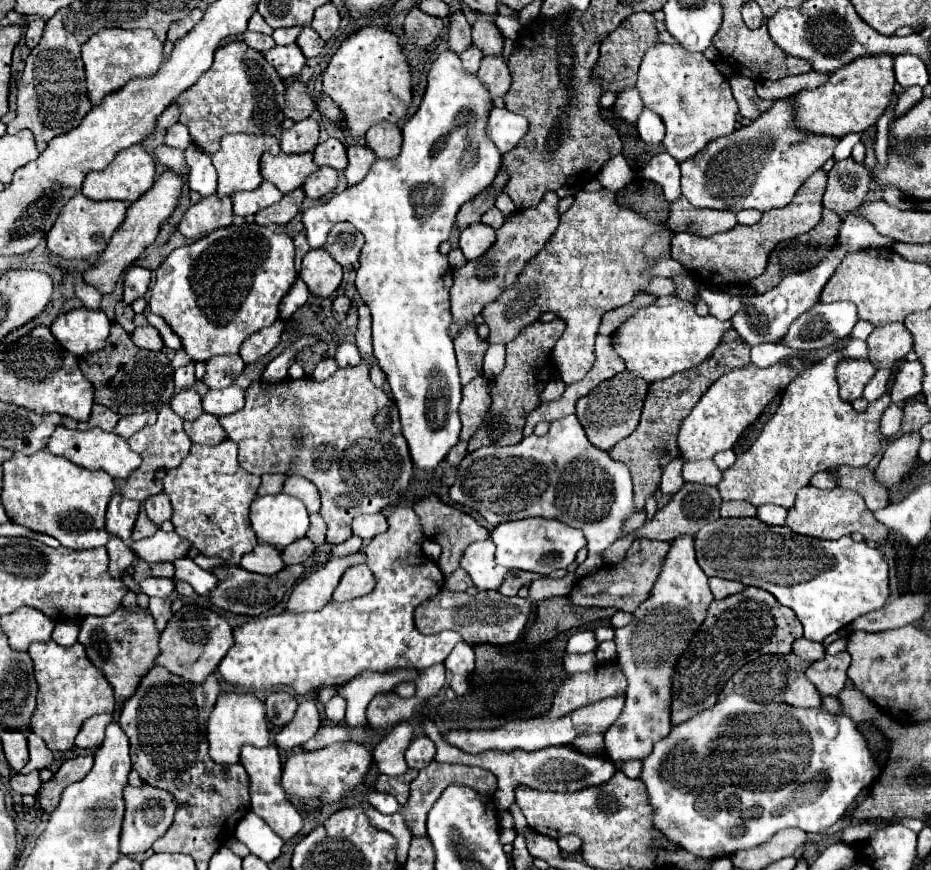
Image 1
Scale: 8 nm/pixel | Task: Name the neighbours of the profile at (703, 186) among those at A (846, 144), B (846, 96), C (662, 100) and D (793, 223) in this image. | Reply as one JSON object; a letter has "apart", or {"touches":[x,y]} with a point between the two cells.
{"A":{"touches":[834,148]},"B":{"touches":[804,131]},"C":{"touches":[708,143]},"D":{"touches":[793,194]}}

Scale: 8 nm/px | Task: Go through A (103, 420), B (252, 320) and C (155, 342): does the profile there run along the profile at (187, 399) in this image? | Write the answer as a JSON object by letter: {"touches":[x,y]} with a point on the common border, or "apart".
{"A":"apart","B":"apart","C":"apart"}

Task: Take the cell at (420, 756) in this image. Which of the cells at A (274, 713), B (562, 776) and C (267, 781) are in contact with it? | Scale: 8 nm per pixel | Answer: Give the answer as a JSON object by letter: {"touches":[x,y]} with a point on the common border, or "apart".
{"A":"apart","B":{"touches":[433,743]},"C":"apart"}

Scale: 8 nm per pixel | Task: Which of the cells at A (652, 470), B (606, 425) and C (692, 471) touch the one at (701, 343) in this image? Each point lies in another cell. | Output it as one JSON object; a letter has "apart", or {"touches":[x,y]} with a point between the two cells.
{"A":{"touches":[697,364]},"B":{"touches":[638,375]},"C":"apart"}

